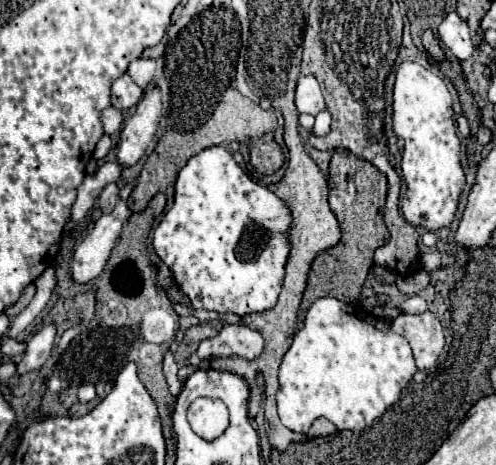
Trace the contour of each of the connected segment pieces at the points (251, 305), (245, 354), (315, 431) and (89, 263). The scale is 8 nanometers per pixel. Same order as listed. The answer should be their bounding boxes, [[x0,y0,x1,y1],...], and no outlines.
[[153,146,291,316],[199,326,263,360],[307,418,337,438],[69,184,133,284]]

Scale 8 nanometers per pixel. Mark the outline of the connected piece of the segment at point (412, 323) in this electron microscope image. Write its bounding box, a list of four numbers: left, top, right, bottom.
[391,314,445,370]

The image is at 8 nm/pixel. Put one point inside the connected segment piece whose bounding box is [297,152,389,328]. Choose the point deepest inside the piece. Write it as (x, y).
(357, 189)

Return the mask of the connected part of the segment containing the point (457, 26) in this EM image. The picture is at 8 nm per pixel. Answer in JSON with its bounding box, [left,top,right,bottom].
[439,12,475,60]

